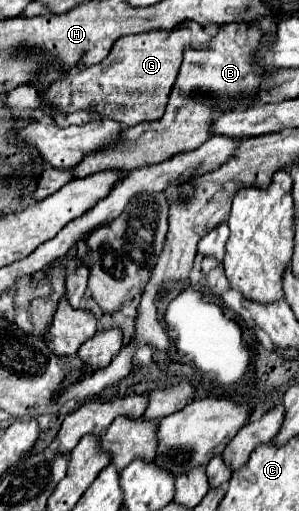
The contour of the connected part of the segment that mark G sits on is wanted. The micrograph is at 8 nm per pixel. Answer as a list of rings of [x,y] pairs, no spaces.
[[[186,21],[172,31],[156,29],[138,35],[124,35],[118,39],[106,59],[92,67],[82,67],[68,77],[54,81],[44,93],[44,103],[64,113],[80,109],[96,111],[100,117],[120,121],[124,127],[132,127],[142,121],[154,121],[164,115],[170,89],[178,77],[182,55],[186,47],[210,47],[212,35],[200,23]]]

